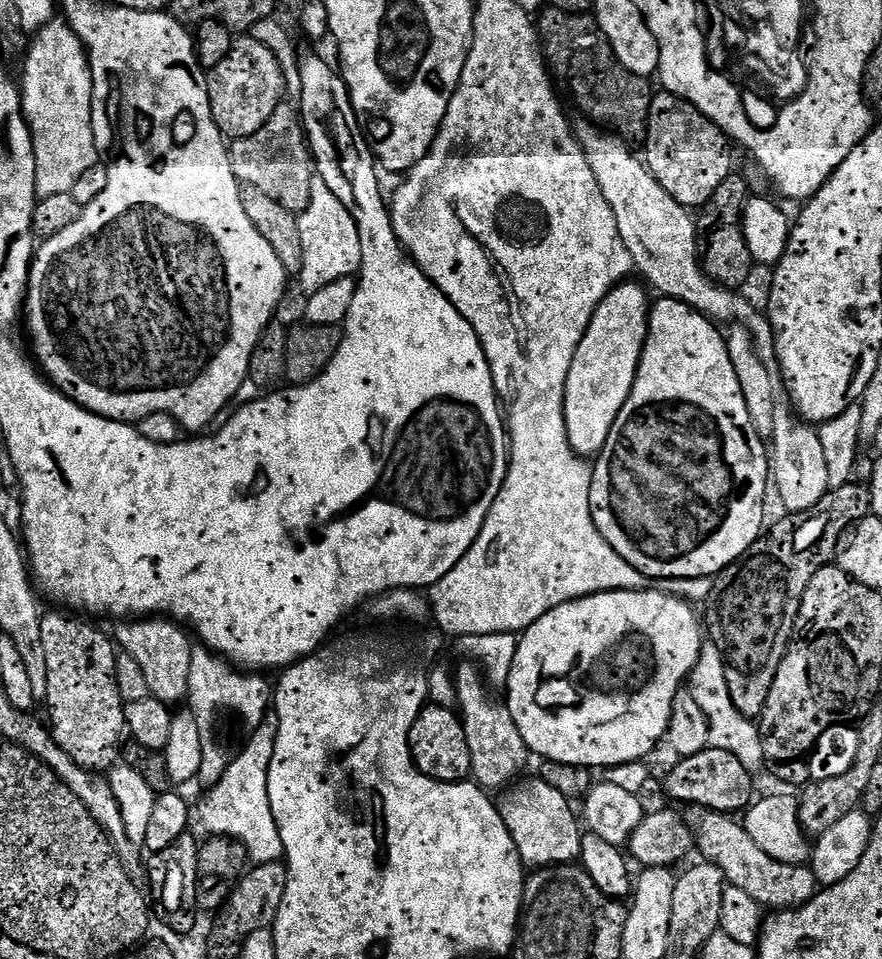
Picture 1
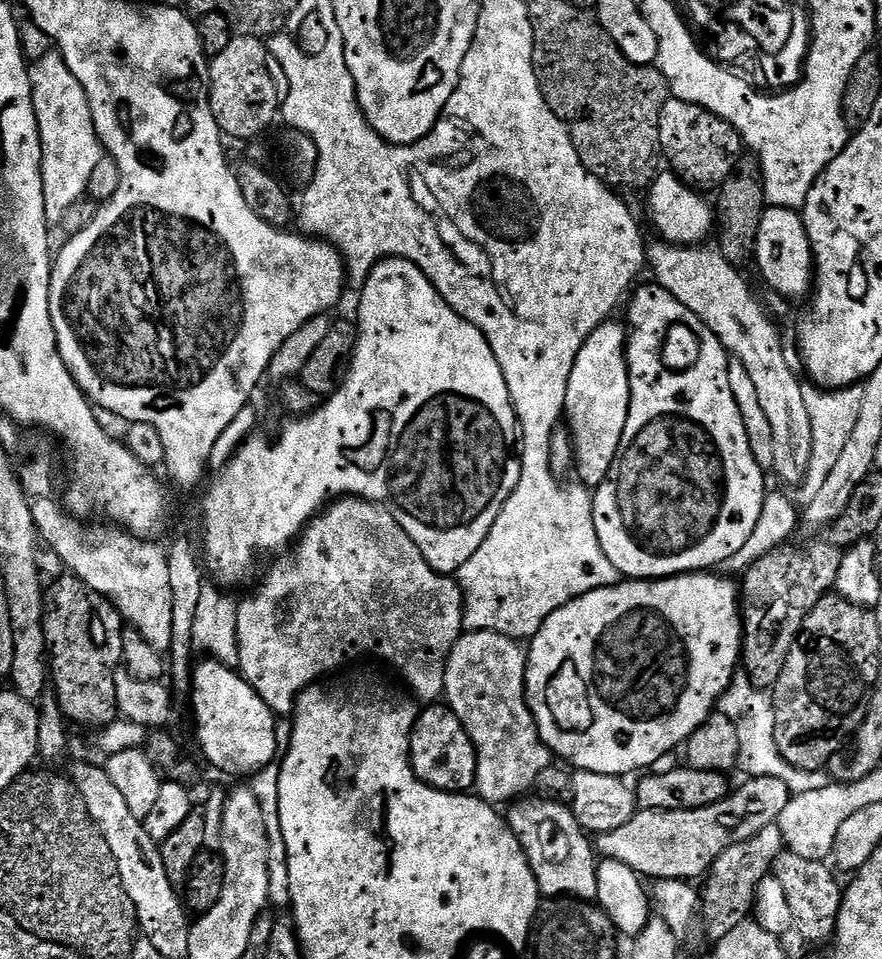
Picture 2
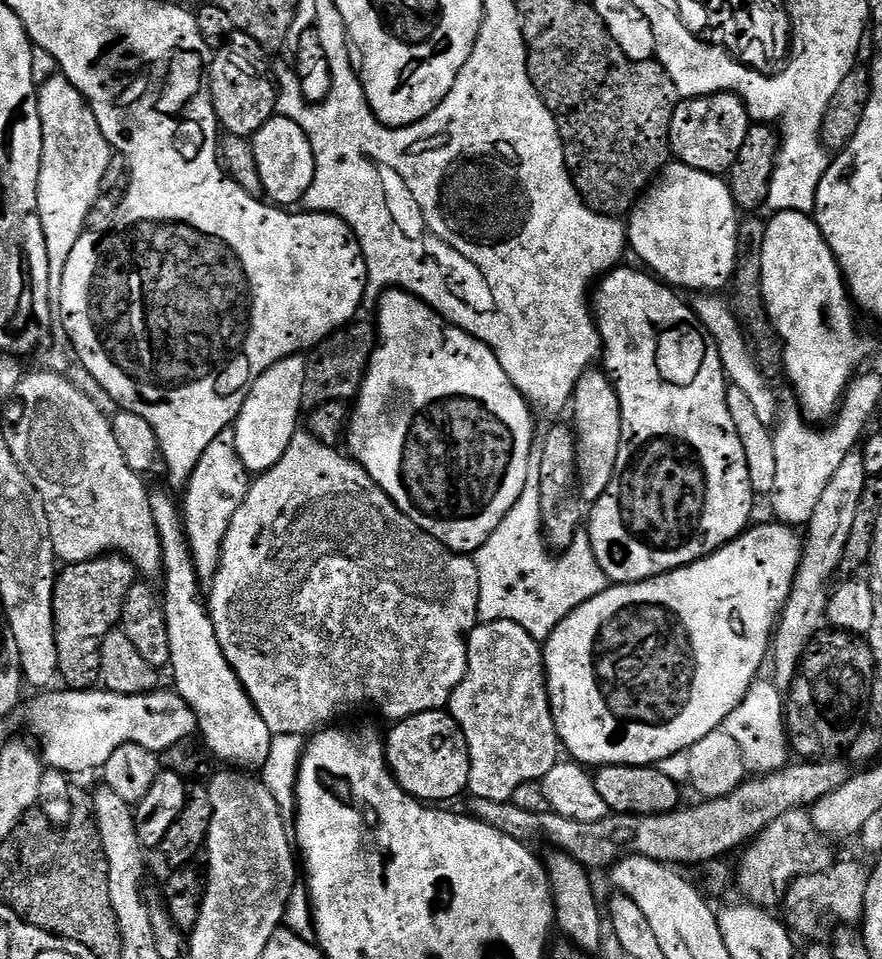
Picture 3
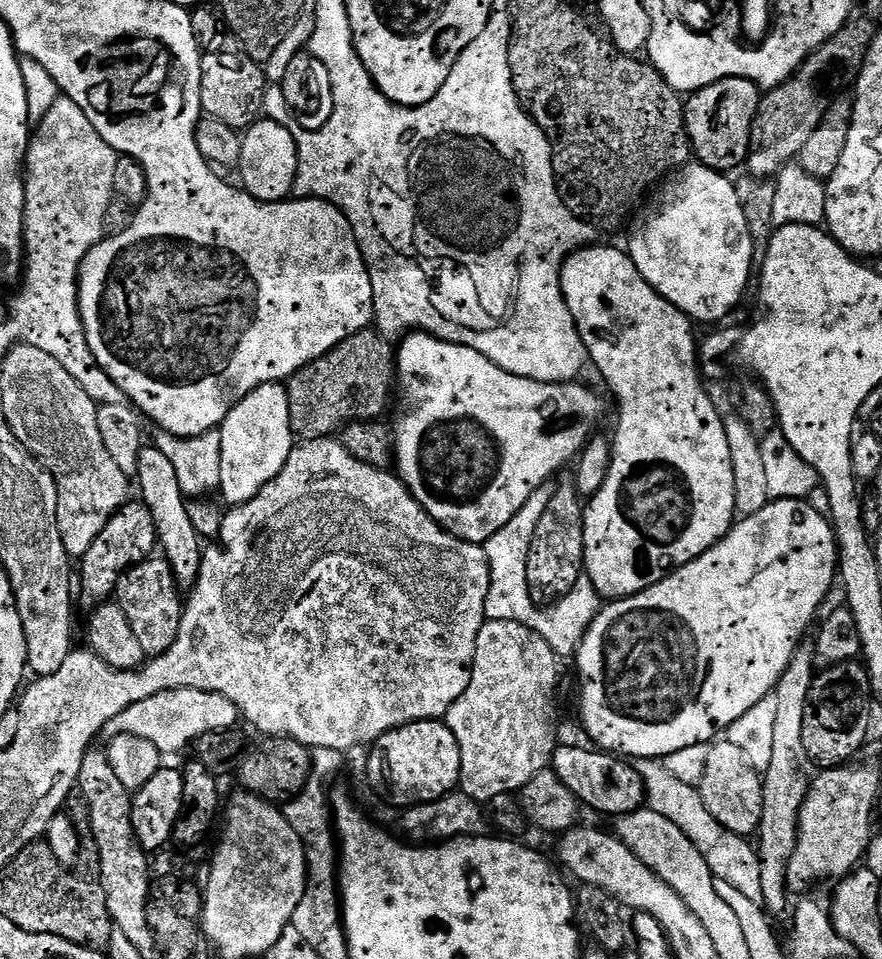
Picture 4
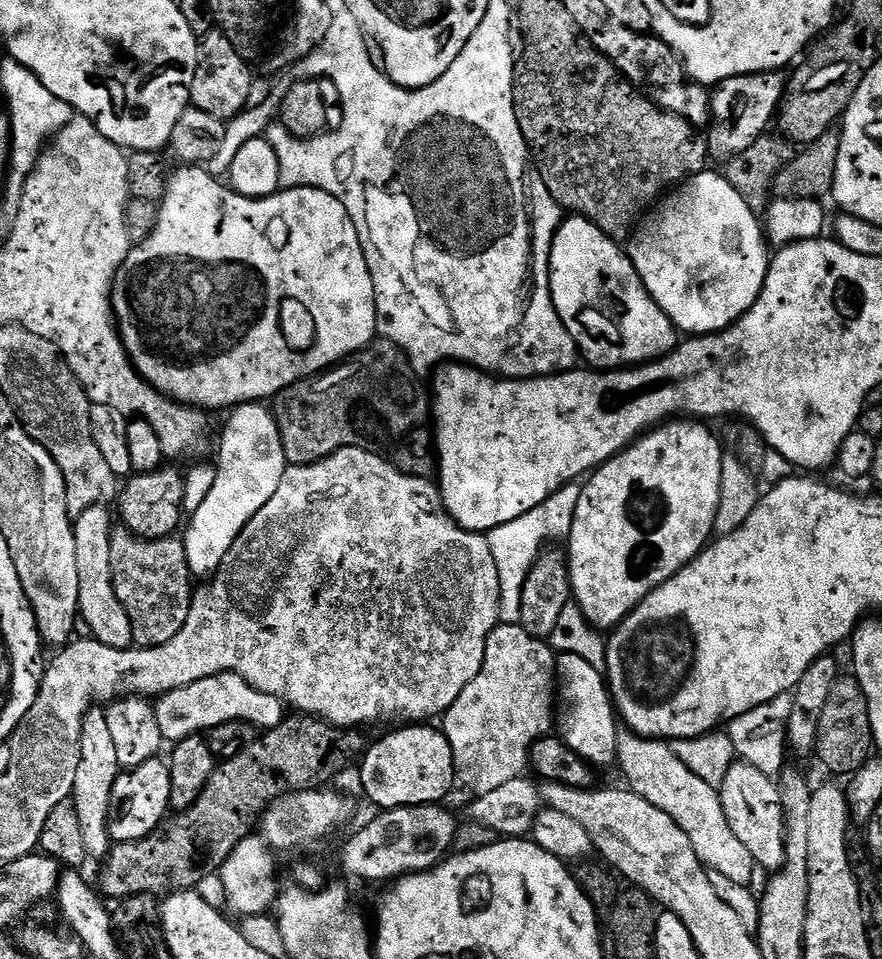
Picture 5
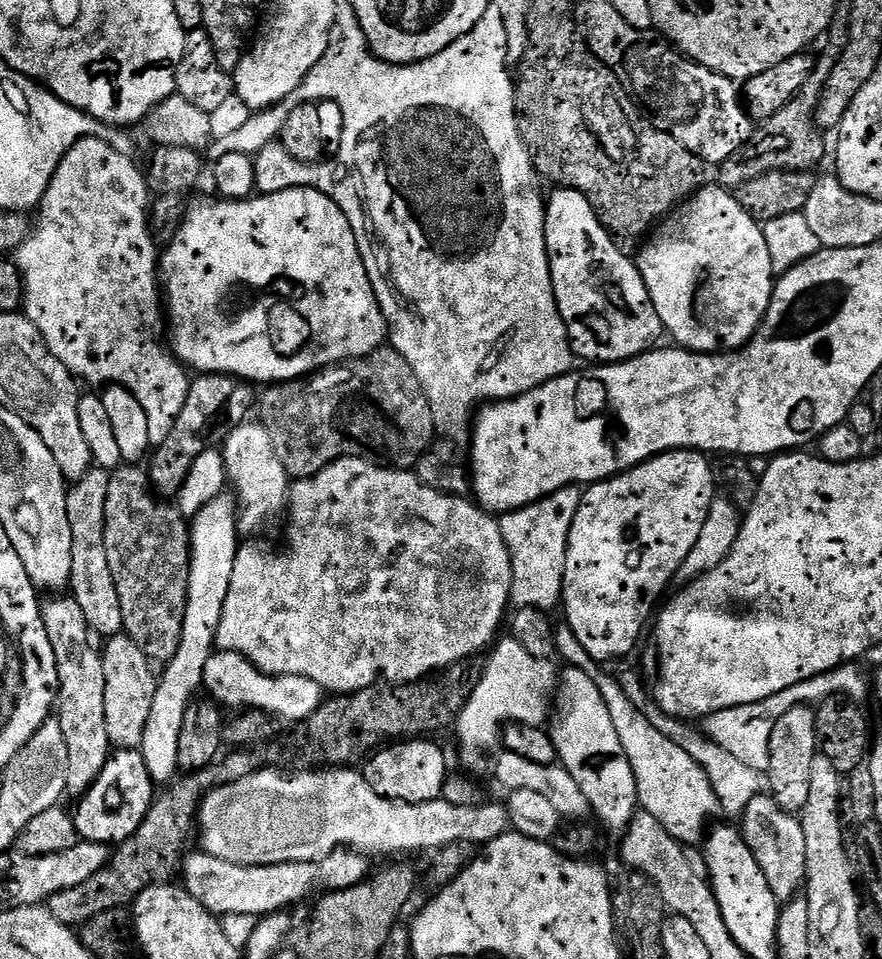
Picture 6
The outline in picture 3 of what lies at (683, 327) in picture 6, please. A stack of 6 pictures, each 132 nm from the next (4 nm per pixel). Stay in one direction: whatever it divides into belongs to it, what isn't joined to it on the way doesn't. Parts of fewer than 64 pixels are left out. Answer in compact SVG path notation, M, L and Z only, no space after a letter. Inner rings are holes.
M669 162L665 166L626 216L628 243L645 264L641 265L673 289L689 288L692 294L716 294L729 287L736 265L737 227L738 209L727 183L721 177L679 162Z

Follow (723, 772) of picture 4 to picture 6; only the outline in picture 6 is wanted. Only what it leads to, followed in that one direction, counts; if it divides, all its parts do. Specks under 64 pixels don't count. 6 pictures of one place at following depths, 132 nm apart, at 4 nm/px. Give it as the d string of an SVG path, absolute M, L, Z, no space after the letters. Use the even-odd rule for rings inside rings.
M759 794L753 798L742 813L742 835L754 854L770 890L774 890L776 899L781 902L797 899L796 892L805 887L808 871L806 870L806 834L804 825L793 813L780 808L771 795Z

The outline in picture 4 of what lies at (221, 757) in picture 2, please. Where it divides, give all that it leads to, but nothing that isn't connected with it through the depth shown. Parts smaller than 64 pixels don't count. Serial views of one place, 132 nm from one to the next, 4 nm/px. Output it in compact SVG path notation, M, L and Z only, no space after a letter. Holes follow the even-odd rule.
M155 446L141 447L134 484L135 487L136 484L140 487L139 499L154 518L156 542L162 553L162 559L172 567L176 582L181 589L191 590L196 585L200 573L204 548L201 536L194 530L194 522L190 522L186 497L182 486L178 486L178 474L174 471L174 465L168 461L166 454L162 454L162 450L158 450Z

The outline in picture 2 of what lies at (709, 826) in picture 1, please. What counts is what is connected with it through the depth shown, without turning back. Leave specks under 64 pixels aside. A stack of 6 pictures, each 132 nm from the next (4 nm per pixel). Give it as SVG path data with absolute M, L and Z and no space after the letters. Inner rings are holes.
M784 850L771 867L775 883L784 892L786 906L790 906L791 927L797 928L804 940L827 941L836 927L842 884L836 881L837 873L828 866L823 860L798 858L798 854Z

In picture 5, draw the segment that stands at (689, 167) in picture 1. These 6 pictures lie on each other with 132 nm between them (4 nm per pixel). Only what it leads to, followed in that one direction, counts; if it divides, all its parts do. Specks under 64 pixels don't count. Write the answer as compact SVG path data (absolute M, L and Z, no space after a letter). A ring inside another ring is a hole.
M780 70L726 78L715 85L710 92L710 123L706 128L709 157L727 162L754 146L754 142L769 131L785 87L786 76Z

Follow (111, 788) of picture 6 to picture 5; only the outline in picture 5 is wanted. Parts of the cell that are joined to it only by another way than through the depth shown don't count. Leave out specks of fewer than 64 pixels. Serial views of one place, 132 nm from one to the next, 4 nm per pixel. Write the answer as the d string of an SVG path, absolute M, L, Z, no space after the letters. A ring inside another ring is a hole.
M163 759L147 760L142 762L142 766L121 771L114 782L108 811L109 841L121 844L146 838L165 823L170 812L169 802L170 770Z

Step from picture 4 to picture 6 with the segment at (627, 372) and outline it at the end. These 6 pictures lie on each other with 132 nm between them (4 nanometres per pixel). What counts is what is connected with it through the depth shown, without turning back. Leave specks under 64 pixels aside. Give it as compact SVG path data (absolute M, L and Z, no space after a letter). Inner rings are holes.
M557 187L556 192L546 200L544 210L544 237L546 238L546 246L548 247L548 265L550 266L550 274L552 275L552 289L554 290L554 298L556 305L560 311L562 322L568 331L568 341L572 344L573 353L577 357L580 356L584 362L595 362L597 365L602 364L618 364L625 360L632 360L635 356L641 356L644 352L655 349L657 347L656 339L662 336L664 332L664 324L658 318L658 314L654 310L654 306L649 301L648 291L644 285L644 280L640 277L640 269L625 253L620 251L620 247L616 245L616 241L612 239L612 235L604 227L601 226L600 220L594 214L594 210L590 206L590 202L586 202L586 198L582 194L578 194L572 188ZM664 452L629 472L591 485L583 493L577 516L570 526L562 609L572 631L571 639L580 644L593 661L616 660L635 650L644 632L644 623L653 619L656 599L667 590L668 583L675 581L676 571L686 554L694 550L694 542L698 542L698 534L702 534L702 522L706 522L706 514L718 495L714 468L708 465L708 460L702 452Z

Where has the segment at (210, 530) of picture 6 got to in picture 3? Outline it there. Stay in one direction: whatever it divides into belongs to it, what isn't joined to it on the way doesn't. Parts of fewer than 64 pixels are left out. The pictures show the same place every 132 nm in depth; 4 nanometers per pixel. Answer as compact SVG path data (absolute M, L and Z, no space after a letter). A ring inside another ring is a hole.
M303 355L287 356L284 360L279 360L274 366L270 366L270 370L263 372L252 384L251 390L248 391L246 402L236 419L234 431L236 434L238 458L249 474L259 474L270 470L282 458L282 454L286 454L286 446L290 446L290 438L294 438L294 434L298 431L299 424L296 423L299 420L301 423L302 420L300 408L302 409L304 404L307 369L308 362Z

